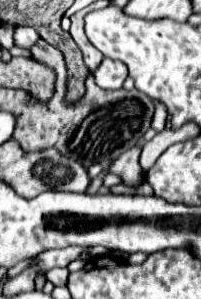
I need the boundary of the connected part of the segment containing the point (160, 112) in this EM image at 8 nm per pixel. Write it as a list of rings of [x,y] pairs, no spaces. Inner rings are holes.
[[[153,101],[153,103],[155,103],[155,115],[153,115],[151,127],[155,131],[163,131],[165,121],[167,121],[167,107],[163,107],[163,103],[159,103],[159,101]]]

